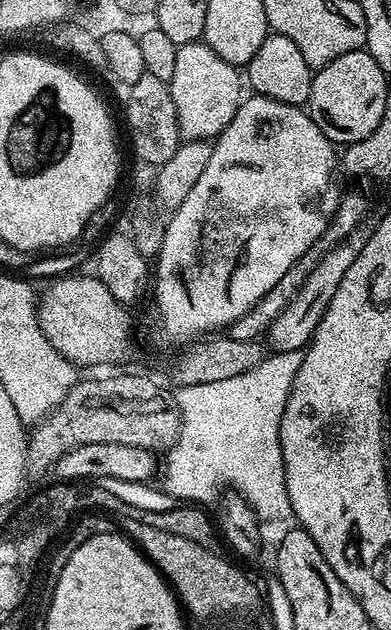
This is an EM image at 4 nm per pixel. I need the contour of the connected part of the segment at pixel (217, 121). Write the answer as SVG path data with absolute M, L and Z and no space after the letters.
M204 40L177 46L175 75L167 83L175 105L179 131L186 141L209 141L221 136L221 132L235 119L235 111L241 106L243 77L238 66L227 63Z

